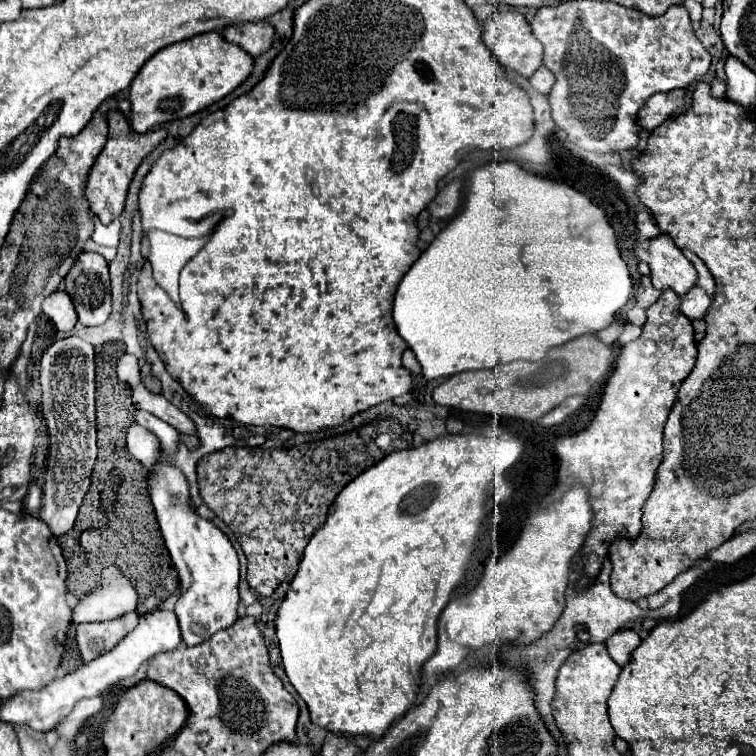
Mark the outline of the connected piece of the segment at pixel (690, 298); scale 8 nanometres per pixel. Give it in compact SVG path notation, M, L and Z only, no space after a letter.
M694 286L690 292L686 292L686 294L682 296L682 306L680 306L680 310L682 310L682 314L684 314L686 318L698 320L698 318L704 318L704 314L706 314L706 310L708 310L710 304L712 304L712 298L710 298L702 288Z

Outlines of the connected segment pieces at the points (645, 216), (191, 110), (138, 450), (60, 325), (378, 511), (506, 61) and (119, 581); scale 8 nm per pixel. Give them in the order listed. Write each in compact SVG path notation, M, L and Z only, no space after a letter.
M646 210L638 212L638 216L636 216L636 226L638 226L638 232L640 232L642 238L656 238L656 236L660 234L660 228L656 226L652 214L646 212Z
M220 32L200 34L174 46L162 48L140 68L138 76L132 80L132 130L142 134L158 124L186 118L208 108L210 104L234 92L252 74L252 64L254 58L244 48L226 42Z
M132 424L128 428L126 448L130 456L136 458L148 470L148 476L152 476L152 470L154 470L154 464L158 464L158 452L160 452L158 438L150 434L146 428L142 428L140 424Z
M56 290L50 296L46 296L46 300L42 302L42 310L60 332L70 332L74 328L74 324L78 322L74 304L72 304L70 296L66 296L64 290Z
M444 434L418 448L392 452L390 456L386 456L384 460L380 460L378 464L362 472L358 478L354 478L336 496L334 504L328 510L326 524L308 542L304 558L300 562L300 570L296 572L290 584L290 590L276 616L276 636L278 636L286 676L294 686L294 690L300 694L300 698L308 704L310 718L314 724L330 732L346 732L354 736L356 734L382 736L396 718L400 718L410 706L414 706L420 692L420 668L436 650L438 616L448 604L452 590L456 588L456 584L462 580L466 572L466 566L470 562L470 556L476 544L476 536L486 518L486 508L490 500L490 482L493 481L493 476L505 477L507 470L519 460L520 458L514 458L512 454L512 444L503 443L503 438L490 439L486 434Z
M516 10L494 12L492 16L488 16L484 20L482 30L484 30L486 46L496 56L500 66L504 66L506 70L512 70L524 78L530 78L542 66L542 44L534 38L530 24L526 22L526 18L520 12L516 12Z
M108 566L102 570L102 580L98 586L74 608L72 620L76 624L112 620L126 612L134 612L136 600L138 596L132 588L132 582L122 572L118 572L116 566Z

